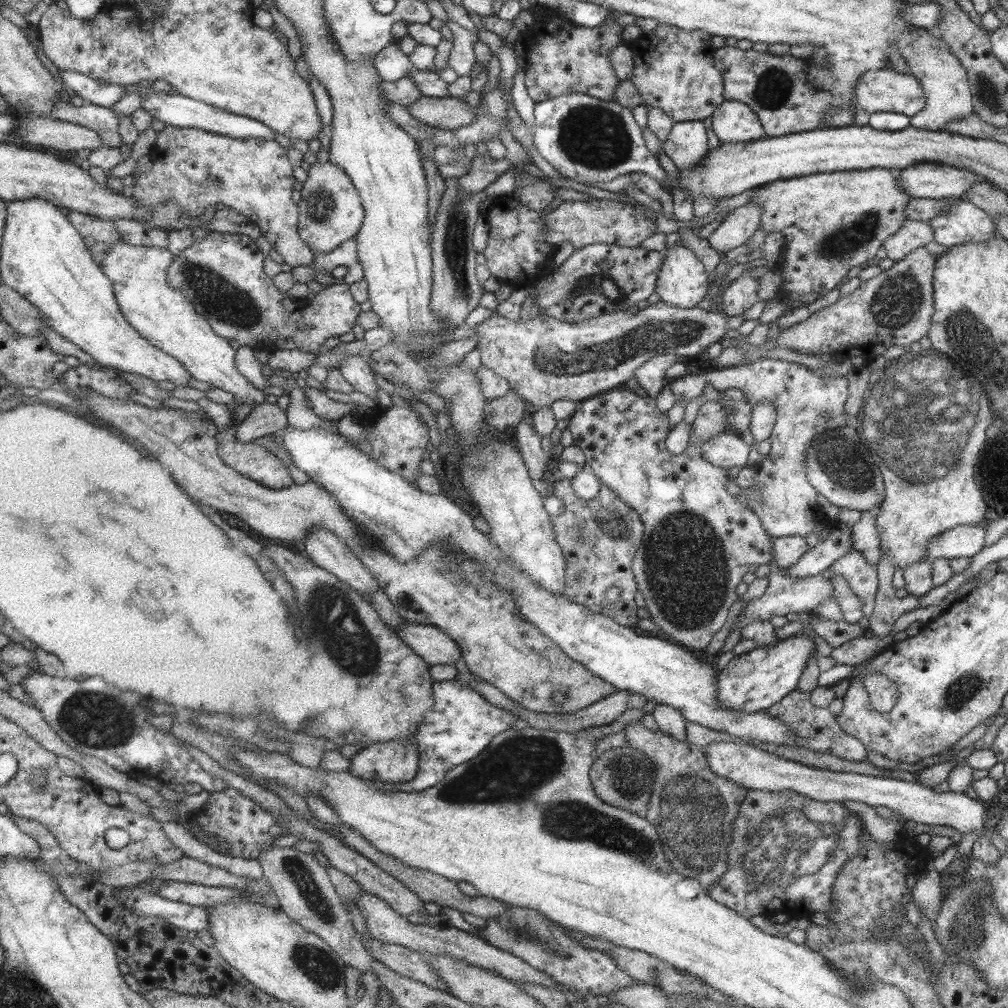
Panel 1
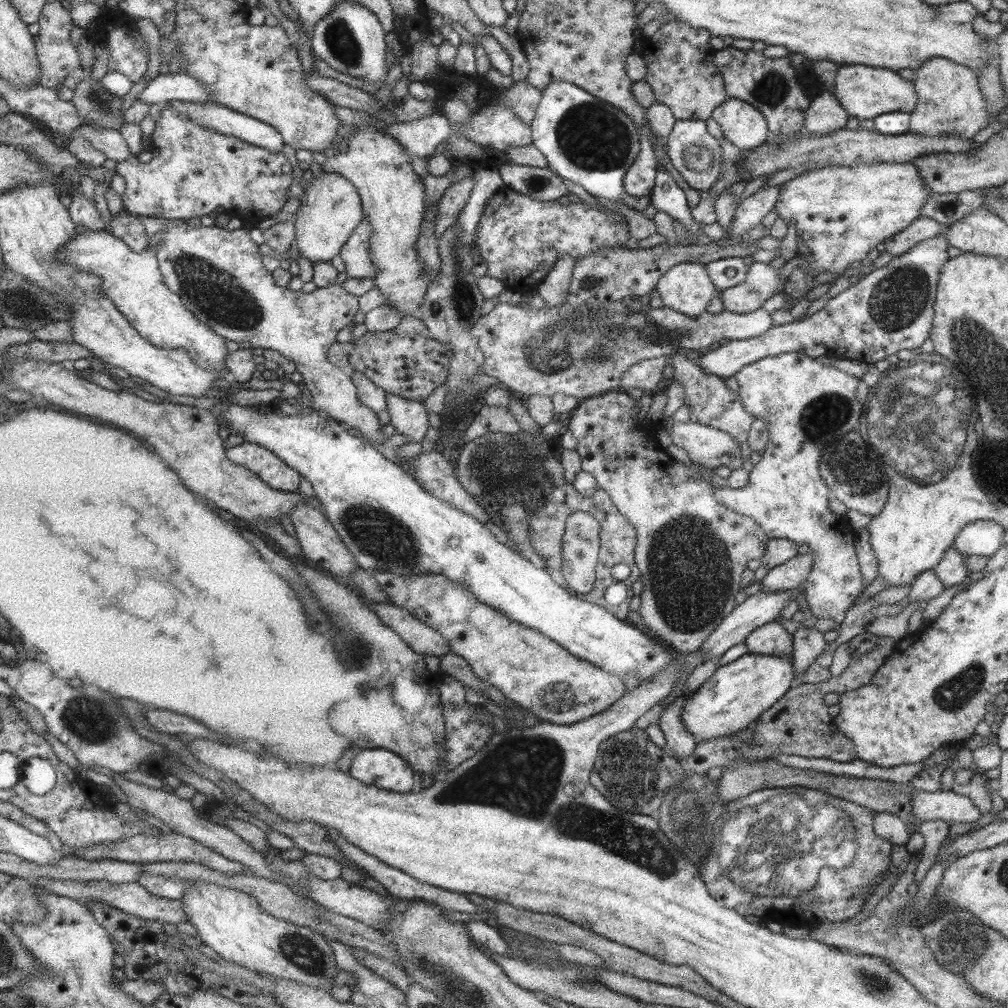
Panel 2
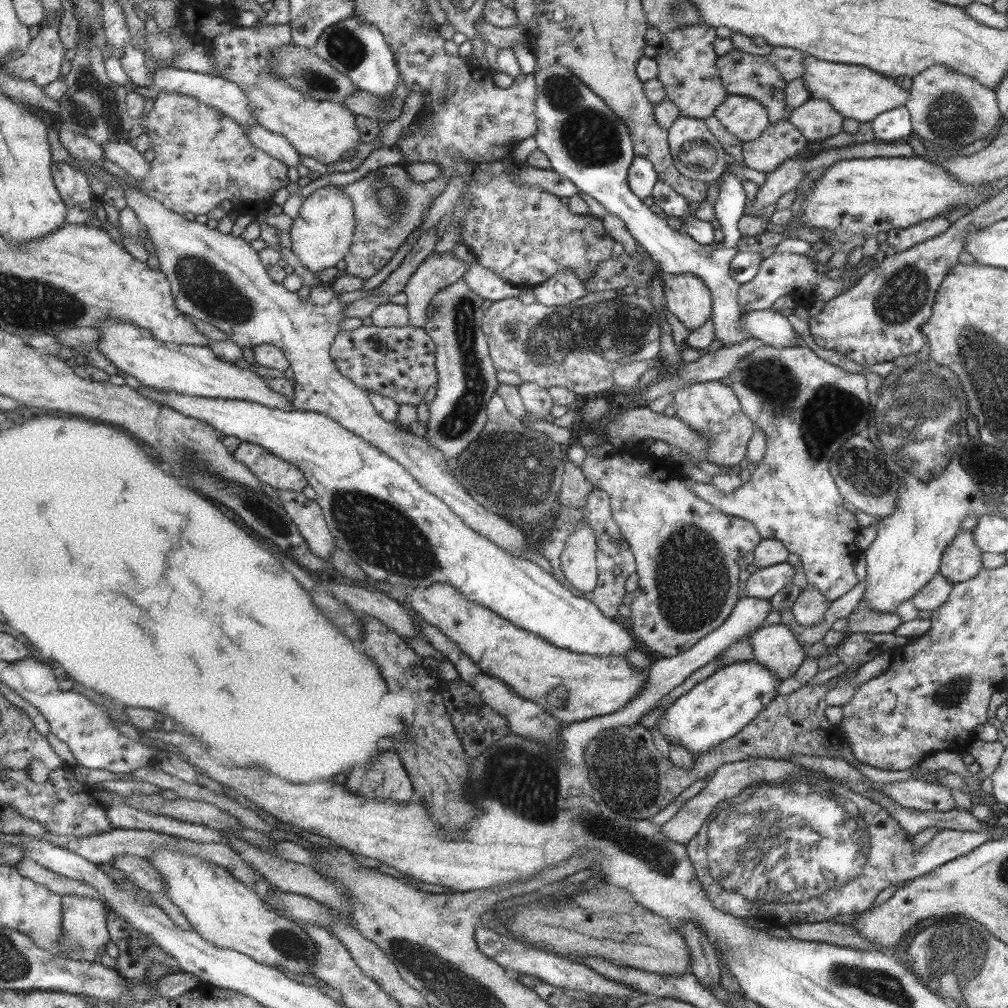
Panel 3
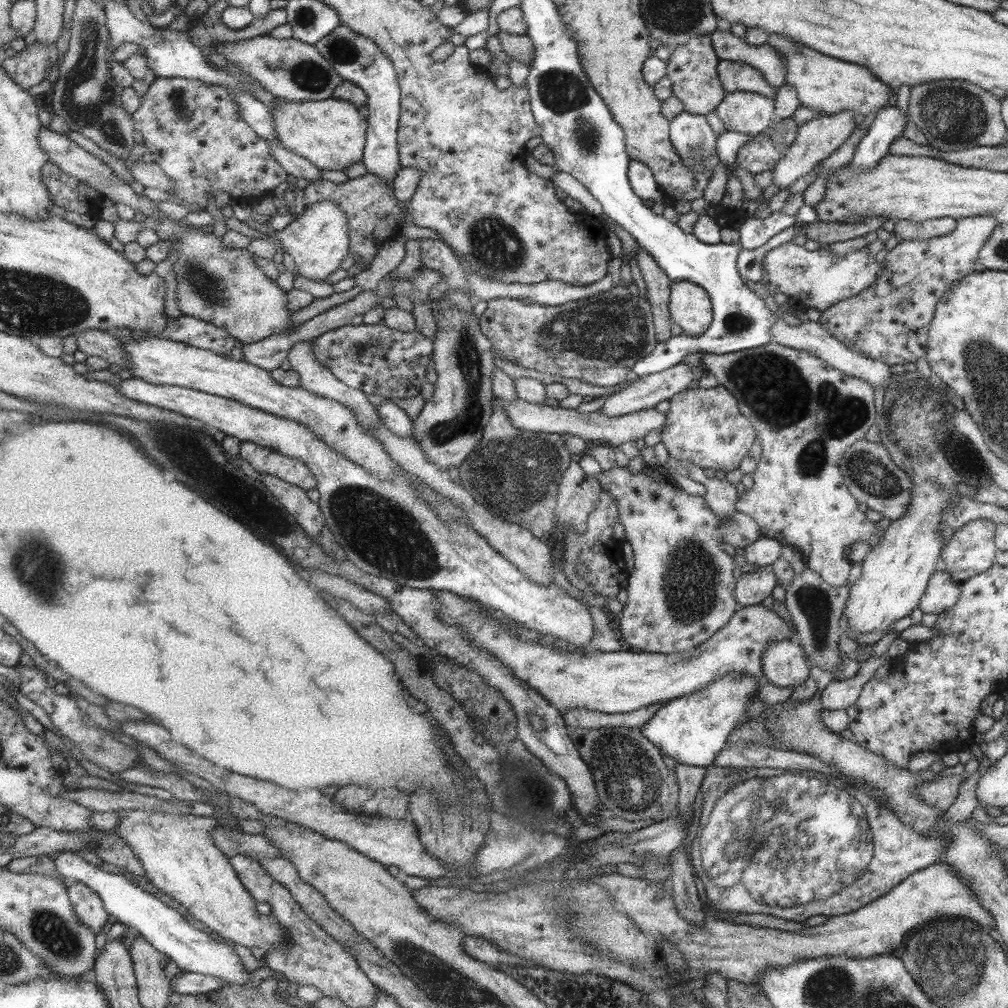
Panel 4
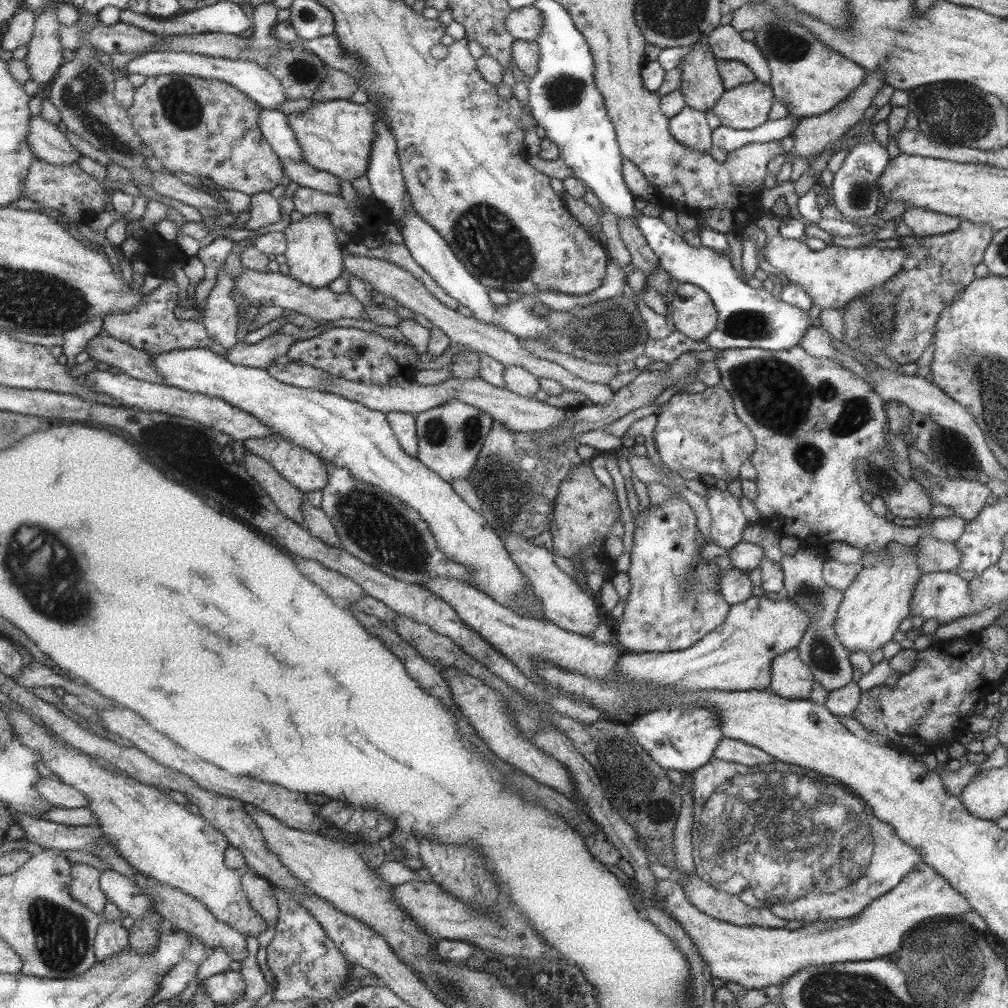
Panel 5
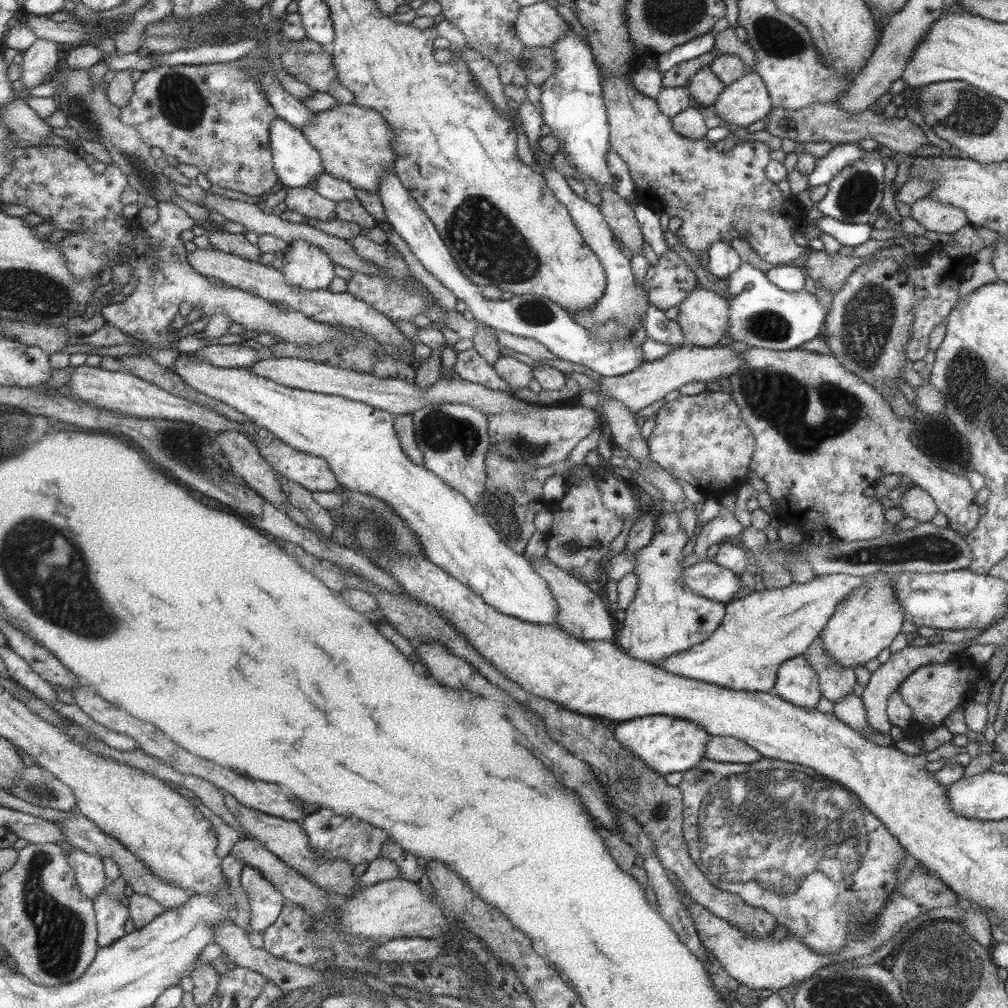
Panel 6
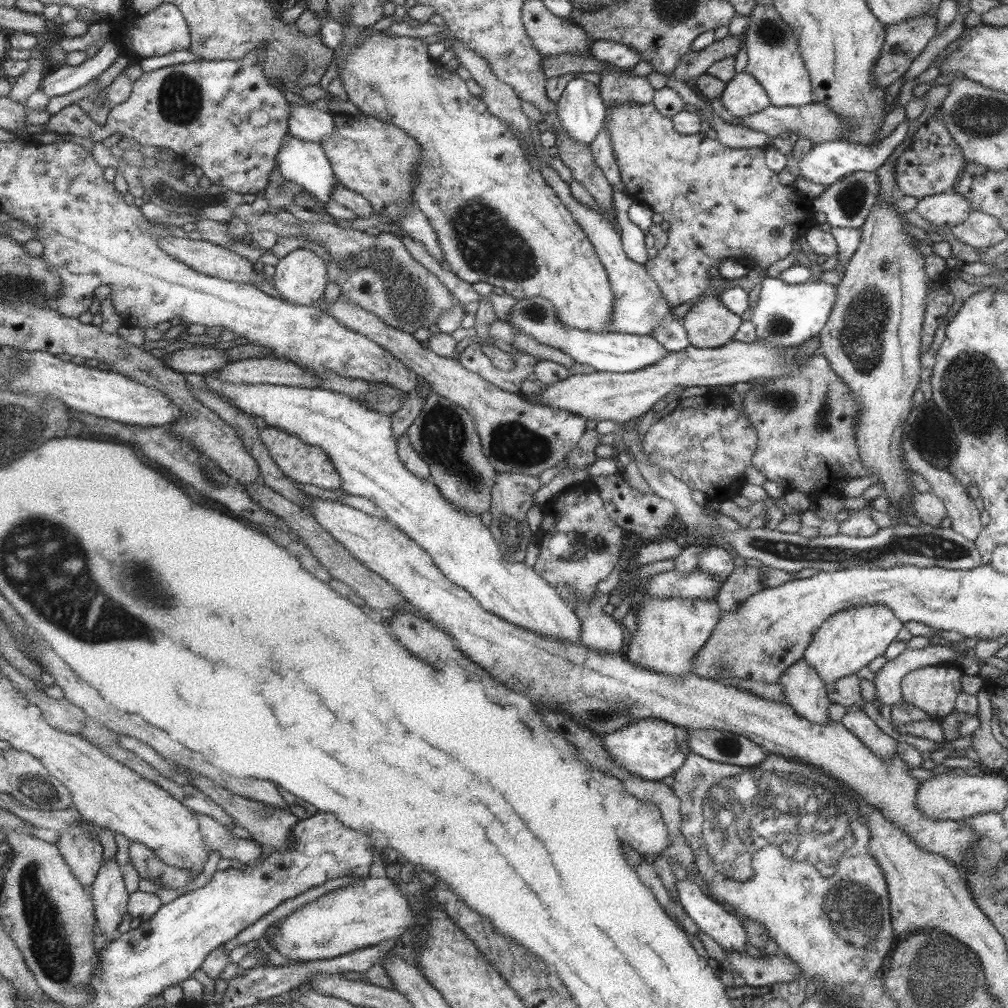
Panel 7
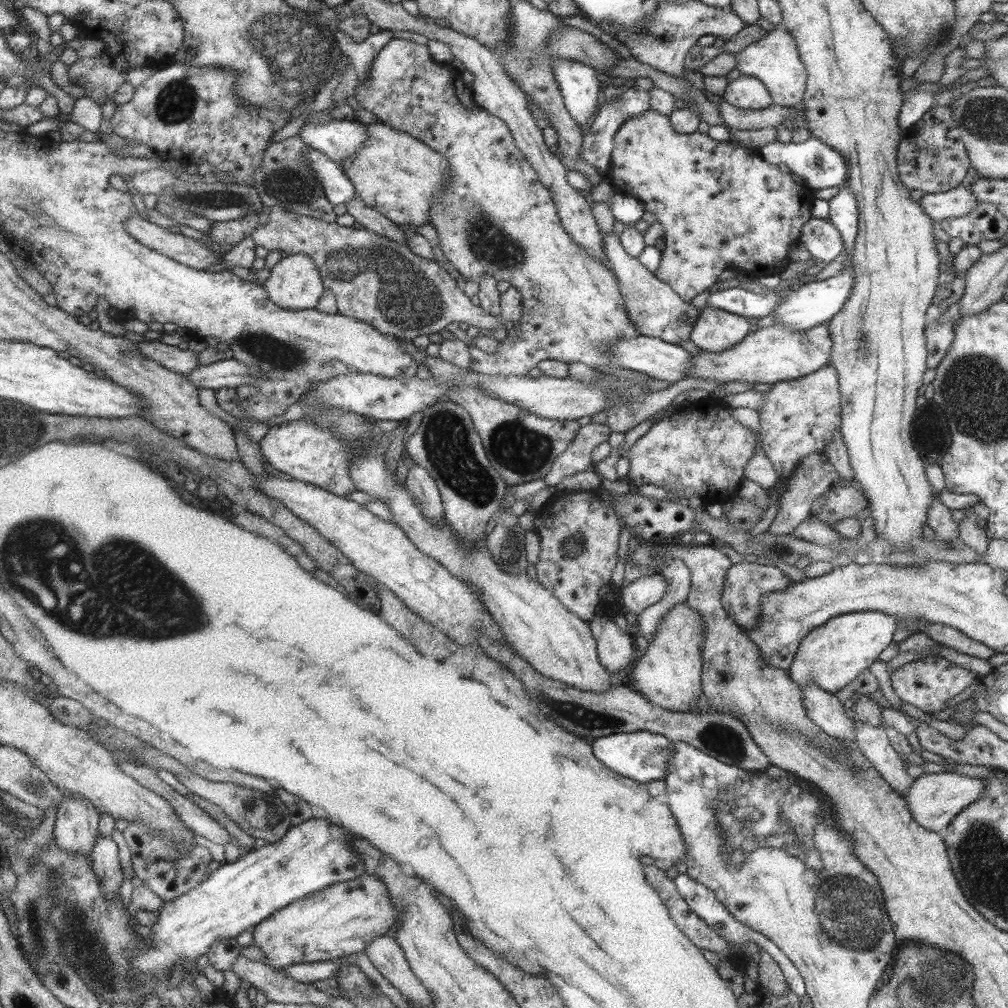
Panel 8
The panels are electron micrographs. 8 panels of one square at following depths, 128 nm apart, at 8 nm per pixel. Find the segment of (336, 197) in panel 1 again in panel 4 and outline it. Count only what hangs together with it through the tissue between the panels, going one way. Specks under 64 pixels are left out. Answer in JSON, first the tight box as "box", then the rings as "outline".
{"box":[269,201,350,281],"outline":[[[320,201],[304,207],[303,213],[293,219],[281,231],[269,232],[269,238],[281,242],[284,252],[289,254],[298,268],[297,275],[309,280],[322,281],[339,268],[341,260],[349,252],[350,228],[339,204]]]}

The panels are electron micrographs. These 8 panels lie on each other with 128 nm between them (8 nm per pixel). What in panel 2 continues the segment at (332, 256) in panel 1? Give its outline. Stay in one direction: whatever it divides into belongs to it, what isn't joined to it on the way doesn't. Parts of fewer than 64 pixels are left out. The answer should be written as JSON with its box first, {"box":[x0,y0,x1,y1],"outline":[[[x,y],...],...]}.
{"box":[339,219,375,279],"outline":[[[367,219],[363,224],[354,228],[353,234],[343,244],[342,250],[339,251],[339,257],[343,261],[346,276],[354,279],[366,279],[375,276],[373,263],[369,262],[369,236],[371,236],[371,225]]]}

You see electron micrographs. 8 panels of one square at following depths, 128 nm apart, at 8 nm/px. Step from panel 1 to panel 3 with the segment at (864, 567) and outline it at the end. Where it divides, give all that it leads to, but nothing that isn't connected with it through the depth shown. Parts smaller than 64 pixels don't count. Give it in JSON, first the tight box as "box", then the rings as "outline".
{"box":[683,344,875,603],"outline":[[[799,344],[797,347],[780,349],[759,345],[751,354],[739,359],[728,377],[731,378],[730,388],[741,411],[755,430],[766,437],[766,452],[749,480],[731,494],[717,490],[709,482],[697,482],[687,476],[683,477],[683,484],[722,513],[750,521],[762,539],[777,540],[790,553],[797,554],[806,584],[817,589],[823,599],[830,603],[859,582],[853,570],[858,553],[854,540],[859,532],[859,524],[855,516],[843,507],[843,497],[829,475],[828,463],[845,440],[864,434],[867,424],[871,424],[871,417],[875,417],[869,375],[849,373],[823,361],[808,346]]]}

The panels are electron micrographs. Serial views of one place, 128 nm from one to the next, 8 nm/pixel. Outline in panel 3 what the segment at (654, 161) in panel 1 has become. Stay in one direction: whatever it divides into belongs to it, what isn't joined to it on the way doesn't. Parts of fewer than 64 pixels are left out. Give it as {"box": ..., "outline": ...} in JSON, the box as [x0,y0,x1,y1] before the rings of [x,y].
{"box":[533,65,762,346],"outline":[[[553,65],[549,68],[537,69],[533,71],[535,84],[537,85],[537,106],[535,114],[537,116],[537,131],[533,135],[536,148],[539,149],[549,160],[550,169],[570,180],[576,188],[583,194],[589,195],[595,199],[609,214],[617,216],[625,228],[629,231],[636,245],[641,246],[644,252],[651,256],[651,260],[659,266],[661,273],[665,274],[683,274],[689,272],[693,276],[700,277],[706,283],[708,289],[714,296],[714,311],[711,315],[714,328],[714,339],[721,342],[723,346],[733,346],[739,344],[741,340],[749,339],[747,332],[743,331],[742,320],[745,318],[748,310],[739,304],[738,288],[743,283],[749,282],[760,264],[762,258],[759,253],[746,253],[740,249],[742,236],[737,231],[737,220],[744,215],[745,192],[742,190],[741,182],[735,173],[729,169],[725,170],[720,176],[723,178],[721,184],[720,202],[718,205],[719,219],[725,228],[724,237],[719,247],[709,247],[713,241],[713,226],[709,221],[699,220],[694,215],[687,212],[688,203],[683,196],[674,192],[669,184],[657,181],[653,189],[654,203],[661,208],[665,216],[681,216],[680,220],[683,230],[677,231],[669,228],[665,224],[665,218],[655,216],[645,203],[641,204],[641,199],[635,197],[630,192],[629,185],[626,183],[626,172],[635,158],[634,144],[631,140],[630,130],[615,116],[614,112],[599,98],[593,91],[589,90],[579,79],[571,75],[569,69],[563,66]]]}

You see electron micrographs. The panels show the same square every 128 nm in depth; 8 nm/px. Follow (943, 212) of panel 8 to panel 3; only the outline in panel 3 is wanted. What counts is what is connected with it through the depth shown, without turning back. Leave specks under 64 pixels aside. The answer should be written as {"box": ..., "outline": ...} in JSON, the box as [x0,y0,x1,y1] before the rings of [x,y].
{"box":[886,216,950,252],"outline":[[[935,216],[907,228],[891,229],[886,232],[890,252],[901,252],[925,240],[930,240],[941,232],[945,232],[950,227],[950,223],[942,216]]]}

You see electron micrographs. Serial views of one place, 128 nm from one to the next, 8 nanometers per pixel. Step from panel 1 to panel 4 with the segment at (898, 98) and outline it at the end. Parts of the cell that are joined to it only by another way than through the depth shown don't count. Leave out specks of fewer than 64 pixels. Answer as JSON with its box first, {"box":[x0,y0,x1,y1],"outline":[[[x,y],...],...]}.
{"box":[766,33,891,115],"outline":[[[775,33],[769,34],[766,41],[785,64],[785,82],[797,94],[800,106],[817,110],[825,115],[841,111],[853,111],[853,114],[869,114],[875,108],[883,108],[891,96],[889,85],[883,84],[869,69],[834,57],[819,54],[814,49],[796,44],[794,40]]]}

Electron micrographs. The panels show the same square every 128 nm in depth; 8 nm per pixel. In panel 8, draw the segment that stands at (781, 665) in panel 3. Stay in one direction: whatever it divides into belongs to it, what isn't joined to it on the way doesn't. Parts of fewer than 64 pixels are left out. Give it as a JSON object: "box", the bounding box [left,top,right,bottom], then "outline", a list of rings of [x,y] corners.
{"box":[802,682,854,741],"outline":[[[809,682],[802,689],[802,704],[806,715],[822,731],[834,739],[845,738],[853,741],[854,719],[844,713],[843,705],[839,703],[834,693],[819,688],[815,682]]]}

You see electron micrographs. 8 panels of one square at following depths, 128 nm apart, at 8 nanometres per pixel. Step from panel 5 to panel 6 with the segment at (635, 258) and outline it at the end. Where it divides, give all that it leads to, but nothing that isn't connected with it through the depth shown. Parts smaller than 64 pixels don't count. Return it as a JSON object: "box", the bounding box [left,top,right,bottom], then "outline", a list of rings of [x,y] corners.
{"box":[597,185,644,255],"outline":[[[599,185],[597,187],[601,199],[598,209],[609,230],[613,233],[613,238],[617,238],[625,244],[631,254],[643,255],[644,238],[641,236],[639,225],[633,216],[633,208],[629,203],[618,198],[610,186]]]}

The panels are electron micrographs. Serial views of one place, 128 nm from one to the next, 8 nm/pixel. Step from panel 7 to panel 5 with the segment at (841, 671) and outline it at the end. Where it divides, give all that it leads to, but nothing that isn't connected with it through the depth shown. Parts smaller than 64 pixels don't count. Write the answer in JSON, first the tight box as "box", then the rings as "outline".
{"box":[833,543,923,654],"outline":[[[888,543],[884,548],[887,556],[875,566],[859,570],[850,586],[843,591],[843,599],[837,607],[833,632],[848,653],[863,650],[870,654],[879,646],[889,643],[901,620],[910,616],[915,586],[923,576],[922,570],[915,564],[917,546]]]}

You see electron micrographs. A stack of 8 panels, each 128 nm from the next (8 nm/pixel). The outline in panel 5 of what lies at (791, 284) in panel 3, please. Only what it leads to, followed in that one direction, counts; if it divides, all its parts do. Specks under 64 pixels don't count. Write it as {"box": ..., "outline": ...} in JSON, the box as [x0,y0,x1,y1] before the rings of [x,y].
{"box":[764,233,903,310],"outline":[[[779,233],[767,239],[767,243],[764,245],[765,260],[768,260],[773,268],[780,270],[784,274],[782,278],[787,279],[789,284],[799,284],[799,288],[802,288],[810,296],[811,304],[817,305],[821,309],[836,308],[839,310],[849,299],[855,298],[855,295],[885,283],[902,267],[903,262],[903,249],[899,249],[899,247],[879,249],[877,247],[845,248],[826,245],[821,250],[815,251],[808,249],[803,240],[783,238]]]}

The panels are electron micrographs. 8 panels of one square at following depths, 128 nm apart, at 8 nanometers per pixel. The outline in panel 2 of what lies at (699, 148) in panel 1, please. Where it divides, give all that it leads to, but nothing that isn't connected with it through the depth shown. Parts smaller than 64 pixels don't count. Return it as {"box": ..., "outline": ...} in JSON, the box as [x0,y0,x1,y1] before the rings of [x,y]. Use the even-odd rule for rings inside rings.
{"box":[665,120,722,191],"outline":[[[676,120],[673,123],[669,136],[665,138],[665,145],[666,154],[673,168],[679,172],[688,186],[695,191],[707,191],[722,172],[721,149],[717,146],[717,139],[711,138],[705,132],[705,122],[701,122],[701,120]],[[695,146],[697,148],[703,148],[703,150],[707,150],[711,154],[711,158],[707,160],[707,168],[705,170],[694,170],[693,165],[691,165],[691,160],[685,160],[685,154],[687,155]]]}

